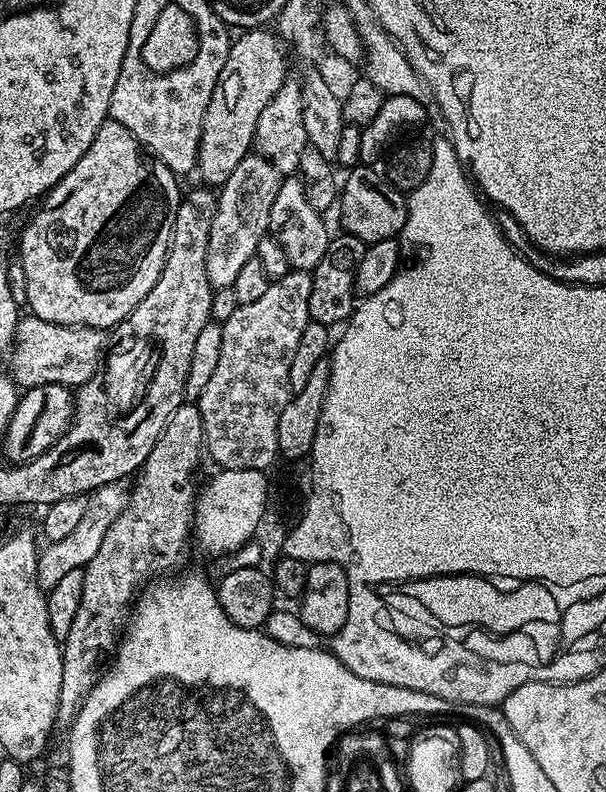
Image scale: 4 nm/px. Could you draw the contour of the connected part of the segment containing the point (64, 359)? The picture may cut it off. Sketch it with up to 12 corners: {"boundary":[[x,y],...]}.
{"boundary":[[28,314],[10,375],[24,390],[75,390],[98,371],[106,336]]}

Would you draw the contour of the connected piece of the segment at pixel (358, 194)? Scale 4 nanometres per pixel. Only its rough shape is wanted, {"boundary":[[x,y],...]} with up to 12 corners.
{"boundary":[[357,166],[343,177],[343,231],[365,246],[395,240],[408,197]]}

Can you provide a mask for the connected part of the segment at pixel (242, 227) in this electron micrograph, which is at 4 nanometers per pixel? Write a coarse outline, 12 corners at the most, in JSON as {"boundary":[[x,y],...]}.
{"boundary":[[242,158],[219,185],[206,278],[231,288],[268,232],[280,171]]}

